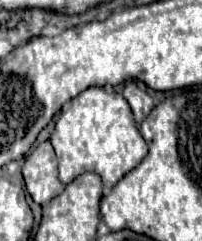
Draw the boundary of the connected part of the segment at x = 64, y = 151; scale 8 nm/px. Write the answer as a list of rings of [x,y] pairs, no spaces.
[[[89,87],[73,97],[60,112],[50,142],[59,159],[59,179],[63,183],[71,183],[77,175],[93,171],[103,179],[105,187],[113,187],[147,155],[147,143],[137,129],[131,107],[119,93]]]

